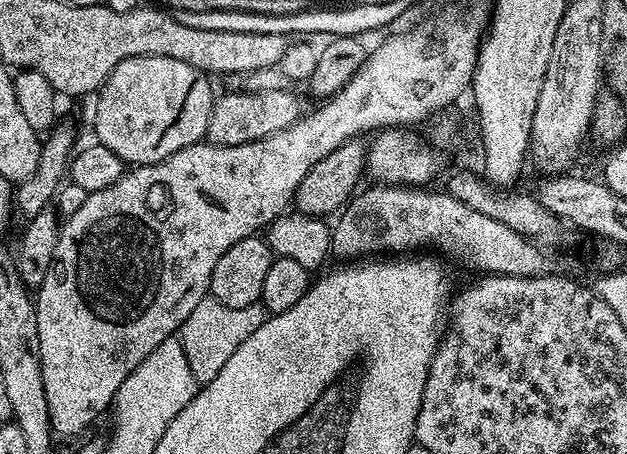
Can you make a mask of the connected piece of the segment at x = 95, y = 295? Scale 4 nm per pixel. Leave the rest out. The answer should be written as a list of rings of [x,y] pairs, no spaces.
[[[447,16],[440,22],[439,28],[415,28],[407,37],[395,36],[392,40],[385,41],[376,52],[374,49],[368,55],[367,61],[361,65],[359,73],[348,81],[346,88],[336,92],[334,96],[322,103],[325,105],[316,112],[311,112],[308,116],[307,113],[300,115],[295,123],[277,134],[253,142],[245,142],[241,146],[221,146],[200,142],[185,150],[177,150],[177,154],[156,164],[132,167],[124,171],[123,176],[117,182],[113,182],[113,186],[82,197],[83,205],[68,220],[62,221],[55,257],[49,266],[48,273],[45,274],[44,281],[38,286],[37,295],[39,297],[36,295],[33,300],[45,398],[49,406],[51,430],[56,437],[75,436],[78,432],[85,431],[106,408],[108,411],[112,407],[121,382],[125,382],[125,378],[129,378],[133,369],[146,356],[153,354],[153,350],[157,350],[161,342],[172,339],[180,331],[189,314],[196,309],[197,304],[209,296],[213,266],[217,266],[221,254],[225,254],[225,250],[229,250],[233,242],[241,242],[241,238],[256,235],[260,230],[266,229],[267,225],[272,224],[278,216],[284,215],[295,199],[295,187],[301,182],[301,178],[305,178],[305,174],[309,174],[309,170],[313,170],[313,166],[317,166],[317,162],[321,162],[325,154],[333,154],[333,150],[337,150],[337,146],[341,146],[346,140],[362,137],[364,135],[362,132],[375,134],[388,128],[415,126],[411,124],[419,124],[422,120],[429,119],[434,112],[441,111],[442,108],[453,103],[463,91],[466,93],[470,89],[471,82],[475,79],[475,67],[479,61],[479,46],[485,36],[484,21],[482,24],[475,16],[469,17],[468,20],[454,20],[453,17]]]

